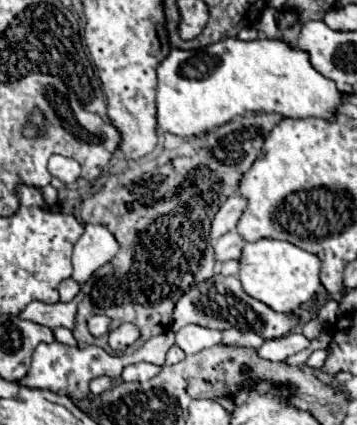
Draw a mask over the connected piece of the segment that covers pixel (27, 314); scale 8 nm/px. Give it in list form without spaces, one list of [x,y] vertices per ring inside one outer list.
[[[73,299],[71,303],[59,301],[59,303],[53,303],[53,305],[33,301],[21,313],[21,319],[47,325],[49,329],[57,329],[57,327],[75,329],[75,311],[77,311],[77,299]]]

